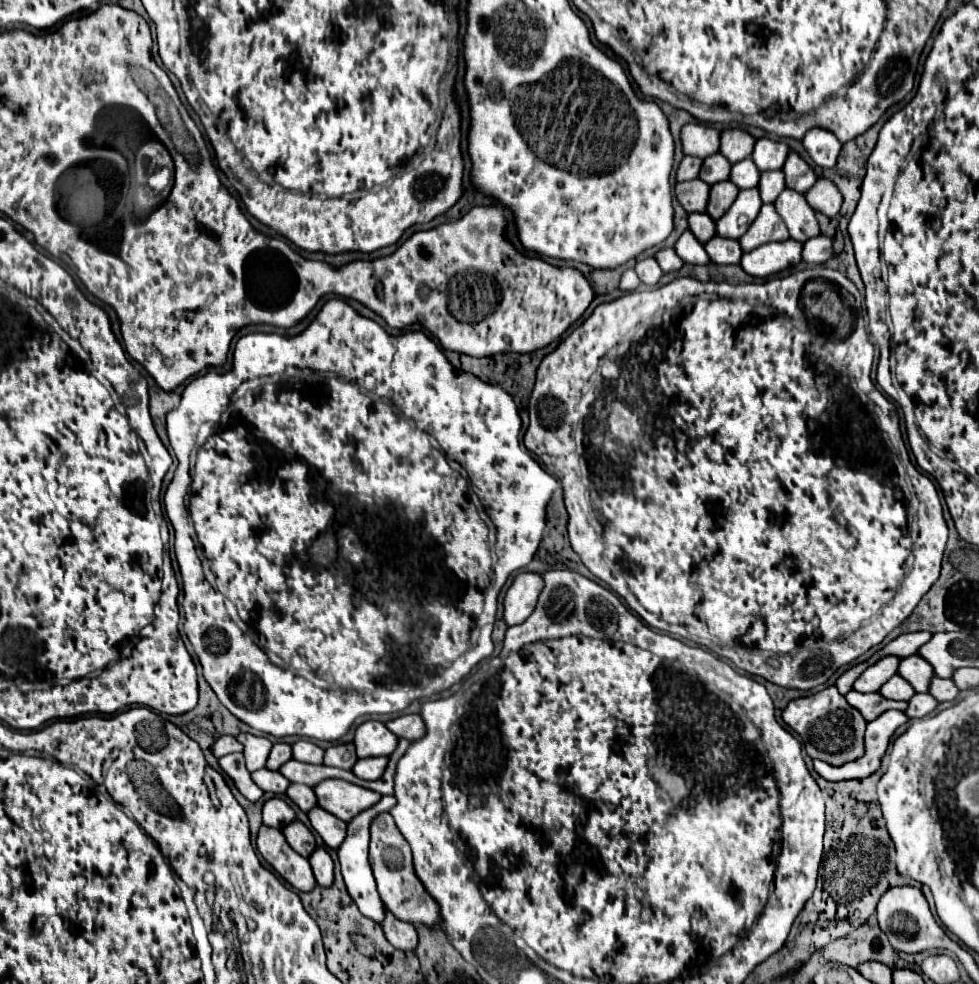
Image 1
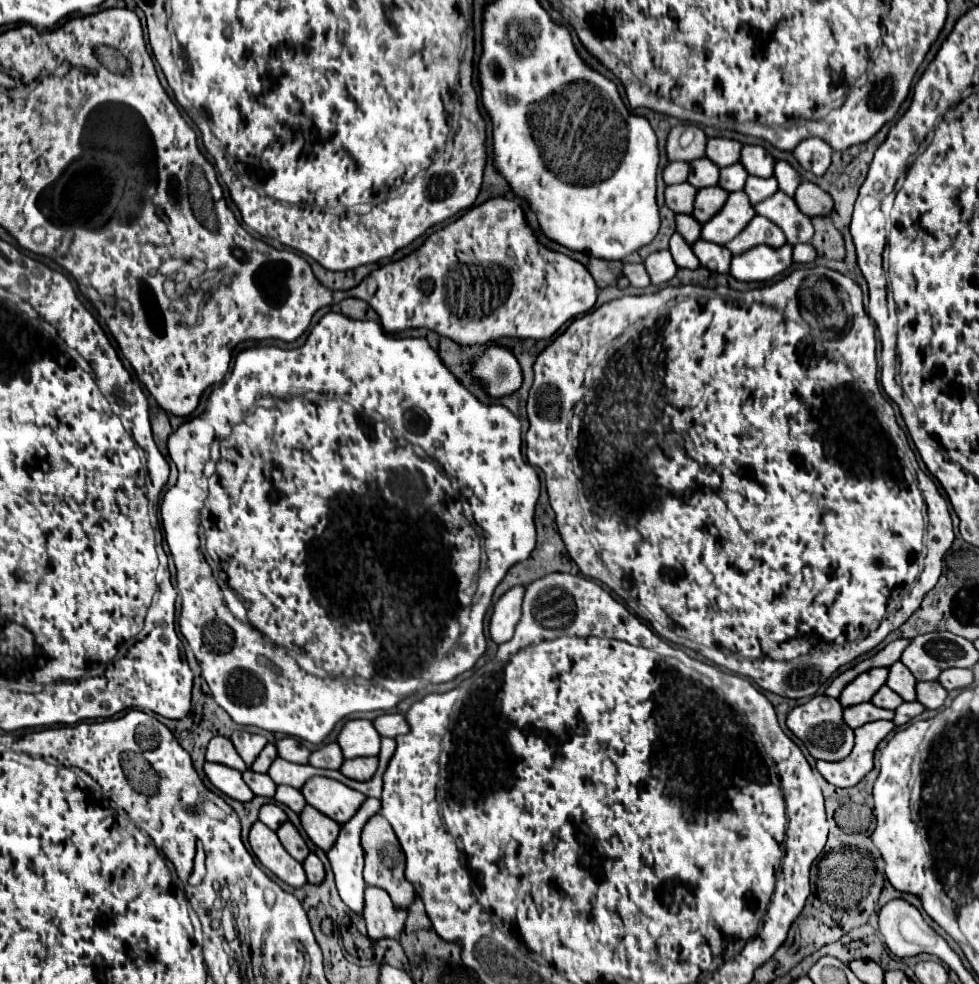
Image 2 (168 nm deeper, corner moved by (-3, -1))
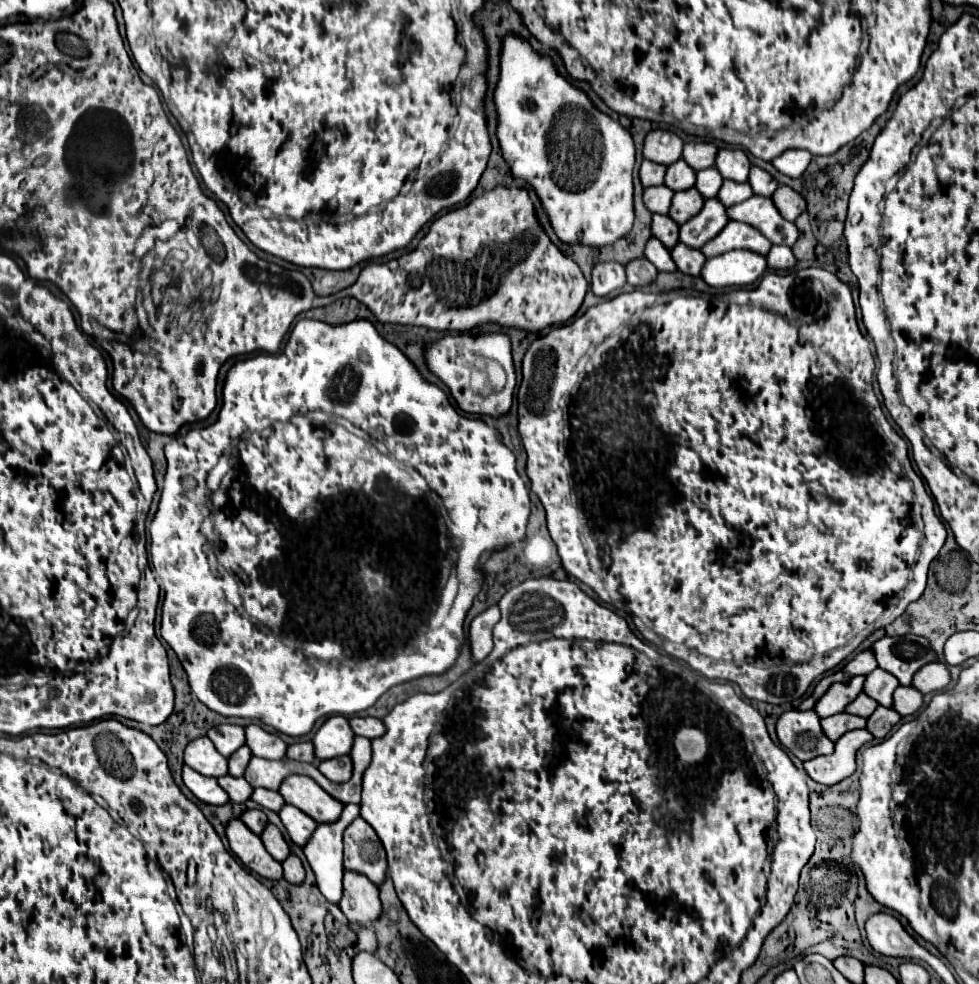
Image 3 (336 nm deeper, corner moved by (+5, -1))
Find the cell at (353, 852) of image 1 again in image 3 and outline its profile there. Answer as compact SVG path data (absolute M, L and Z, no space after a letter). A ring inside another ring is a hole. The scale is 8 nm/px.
M344 805L340 819L336 819L334 823L318 823L312 837L302 847L306 859L308 859L314 875L316 875L318 889L330 903L338 903L342 897L342 871L344 871L344 867L342 867L342 833L358 815L360 815L358 805Z

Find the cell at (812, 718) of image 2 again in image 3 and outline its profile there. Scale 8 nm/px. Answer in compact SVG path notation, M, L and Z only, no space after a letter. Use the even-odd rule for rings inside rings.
M814 709L786 711L776 723L776 733L778 741L800 761L808 761L816 755L828 755L834 751L834 743L822 733L820 719Z

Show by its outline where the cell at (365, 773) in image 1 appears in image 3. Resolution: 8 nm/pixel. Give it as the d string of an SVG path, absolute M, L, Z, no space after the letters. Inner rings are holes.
M348 755L326 759L318 763L318 769L324 777L328 777L334 783L346 783L352 775L352 759Z

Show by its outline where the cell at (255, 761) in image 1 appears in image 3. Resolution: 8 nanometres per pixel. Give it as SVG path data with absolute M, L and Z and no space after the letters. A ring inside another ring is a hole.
M216 725L208 733L216 751L224 757L230 757L238 747L244 745L244 729L238 725Z

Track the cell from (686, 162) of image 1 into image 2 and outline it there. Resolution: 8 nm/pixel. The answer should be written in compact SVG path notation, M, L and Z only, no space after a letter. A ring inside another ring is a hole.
M670 163L664 169L664 181L666 181L666 185L684 183L688 179L688 173L690 173L690 165L688 163Z

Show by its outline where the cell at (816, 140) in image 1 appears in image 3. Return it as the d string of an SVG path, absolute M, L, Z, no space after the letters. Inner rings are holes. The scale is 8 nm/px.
M788 149L780 157L776 157L772 161L772 165L788 177L802 177L810 159L812 159L812 155L806 149Z

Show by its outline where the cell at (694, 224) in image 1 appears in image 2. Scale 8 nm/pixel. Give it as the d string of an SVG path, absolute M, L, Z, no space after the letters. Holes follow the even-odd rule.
M678 215L676 217L676 229L690 245L694 245L702 233L702 225L692 215Z

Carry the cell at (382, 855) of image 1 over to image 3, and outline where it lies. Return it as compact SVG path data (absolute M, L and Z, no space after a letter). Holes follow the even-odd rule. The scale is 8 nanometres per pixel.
M356 817L344 831L344 867L366 875L374 885L386 879L386 851L362 817Z

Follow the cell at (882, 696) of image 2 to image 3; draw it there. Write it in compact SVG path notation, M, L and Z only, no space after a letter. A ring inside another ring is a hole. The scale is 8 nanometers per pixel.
M860 693L846 709L844 709L844 713L850 713L850 715L858 715L858 717L870 717L870 713L874 711L878 707L878 703L876 701L872 701L868 695L864 695L864 693Z

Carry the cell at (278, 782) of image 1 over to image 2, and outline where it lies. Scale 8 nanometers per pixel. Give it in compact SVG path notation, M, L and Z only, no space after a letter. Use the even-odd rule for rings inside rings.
M246 769L242 777L256 795L272 797L276 793L276 783L270 781L270 777L266 773L252 773L252 769Z

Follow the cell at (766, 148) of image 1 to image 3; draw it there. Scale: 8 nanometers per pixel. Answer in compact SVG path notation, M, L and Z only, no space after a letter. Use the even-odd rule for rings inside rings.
M720 149L714 167L722 175L722 179L744 183L748 179L750 161L742 149Z

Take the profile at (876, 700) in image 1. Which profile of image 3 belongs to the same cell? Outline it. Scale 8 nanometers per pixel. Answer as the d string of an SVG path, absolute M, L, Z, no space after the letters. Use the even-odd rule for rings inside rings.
M838 713L832 717L826 717L820 721L824 735L830 741L836 741L838 737L842 737L844 733L852 731L852 729L864 729L866 727L866 719L856 717L856 715L848 715L848 713Z

